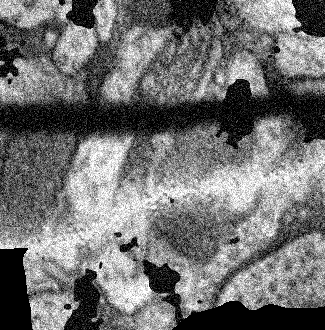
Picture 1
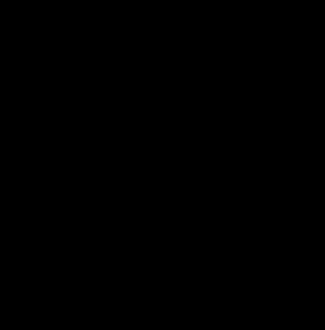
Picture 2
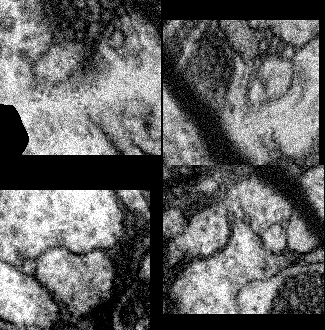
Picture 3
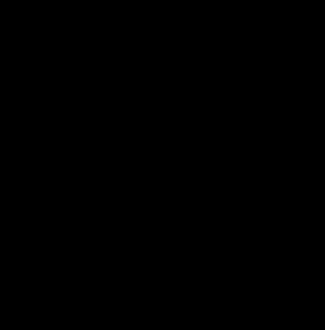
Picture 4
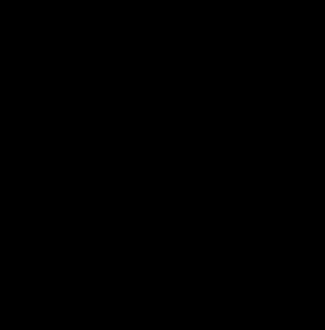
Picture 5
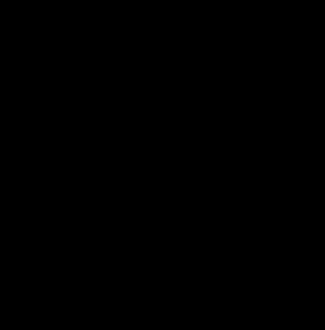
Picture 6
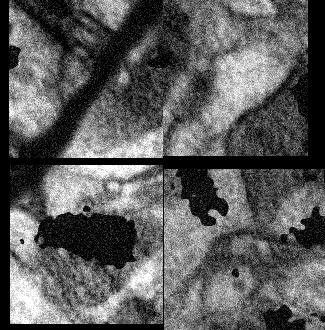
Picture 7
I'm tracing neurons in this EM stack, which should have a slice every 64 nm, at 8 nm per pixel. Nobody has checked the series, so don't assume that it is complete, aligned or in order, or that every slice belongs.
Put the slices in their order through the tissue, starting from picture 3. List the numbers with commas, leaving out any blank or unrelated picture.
3, 7, 1

